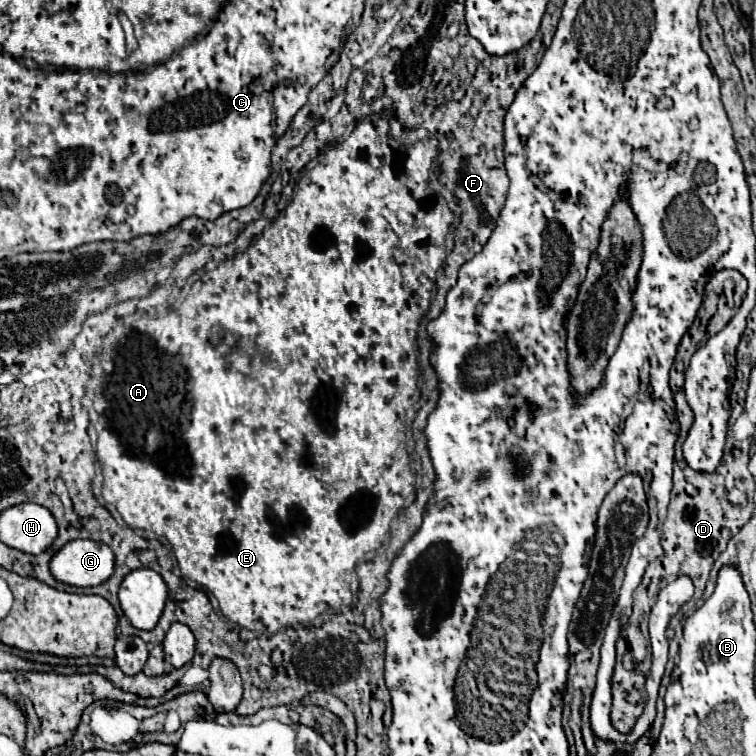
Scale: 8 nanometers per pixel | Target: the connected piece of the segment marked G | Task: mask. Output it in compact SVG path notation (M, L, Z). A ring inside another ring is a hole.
M74 539L64 545L50 561L52 575L74 587L94 587L114 573L114 553L102 541Z

